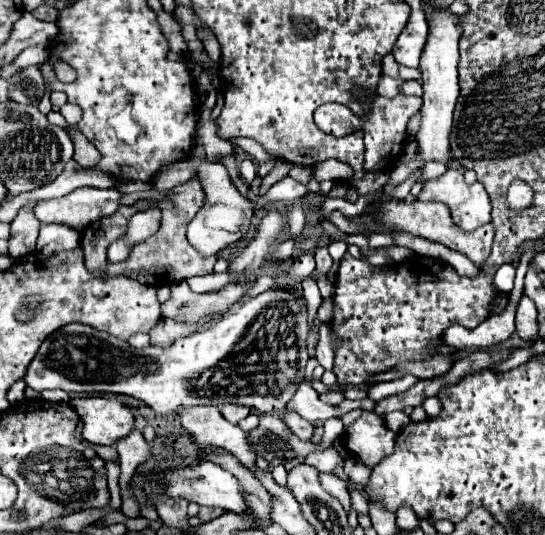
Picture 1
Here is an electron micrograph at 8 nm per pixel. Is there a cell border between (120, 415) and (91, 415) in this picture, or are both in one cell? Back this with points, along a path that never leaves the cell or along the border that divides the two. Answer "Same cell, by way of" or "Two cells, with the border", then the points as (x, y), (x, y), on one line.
Same cell, by way of (105, 411)

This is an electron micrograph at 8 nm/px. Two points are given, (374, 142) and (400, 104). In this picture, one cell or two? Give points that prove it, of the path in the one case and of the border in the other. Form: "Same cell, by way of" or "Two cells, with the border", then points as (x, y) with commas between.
Same cell, by way of (375, 142), (380, 129), (386, 127)

